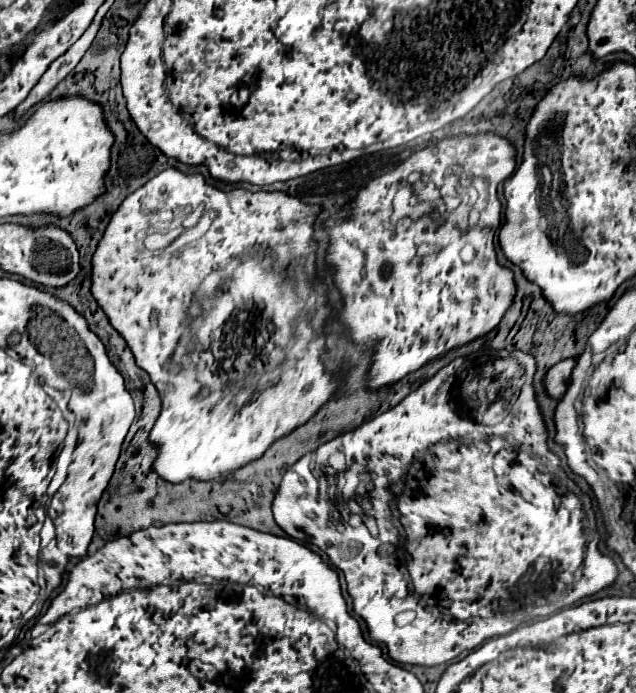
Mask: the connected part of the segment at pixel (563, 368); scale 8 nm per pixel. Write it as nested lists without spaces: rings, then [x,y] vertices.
[[[569,358],[569,360],[563,360],[563,362],[555,364],[555,368],[551,368],[547,372],[545,386],[547,386],[547,394],[551,398],[561,398],[567,392],[569,378],[571,378],[571,372],[573,372],[575,366],[577,366],[577,360]]]

